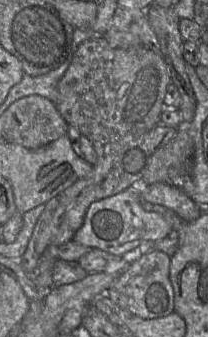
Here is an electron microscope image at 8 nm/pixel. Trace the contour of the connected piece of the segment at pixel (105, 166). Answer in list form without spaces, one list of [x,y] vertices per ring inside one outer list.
[[[94,35],[75,48],[69,66],[58,82],[56,108],[69,127],[77,129],[91,141],[96,163],[88,177],[78,180],[44,204],[44,211],[21,258],[22,268],[32,278],[63,215],[74,200],[85,188],[101,182],[108,175],[122,150],[160,123],[170,83],[171,76],[162,56],[143,45],[113,48],[102,35]]]

